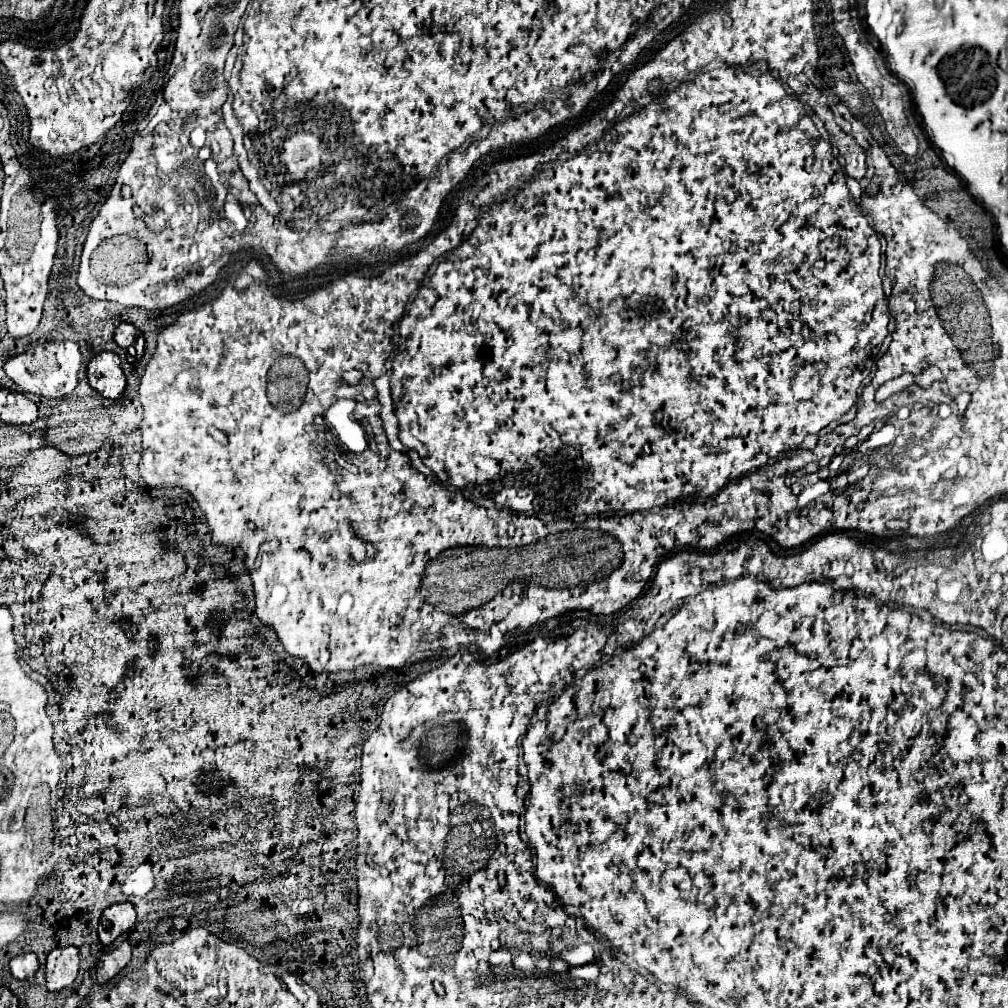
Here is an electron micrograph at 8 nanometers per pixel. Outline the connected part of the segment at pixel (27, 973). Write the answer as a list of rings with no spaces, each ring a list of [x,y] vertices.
[[[24,953],[10,961],[10,973],[16,979],[22,979],[22,981],[32,979],[36,975],[36,971],[38,971],[38,959],[34,953]]]

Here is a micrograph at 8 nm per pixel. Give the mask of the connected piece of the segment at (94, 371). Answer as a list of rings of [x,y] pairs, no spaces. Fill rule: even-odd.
[[[104,351],[88,363],[88,383],[94,391],[108,399],[120,399],[126,387],[126,377],[116,353]]]

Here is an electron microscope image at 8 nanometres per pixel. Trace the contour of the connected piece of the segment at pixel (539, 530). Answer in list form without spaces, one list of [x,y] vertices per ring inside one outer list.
[[[518,515],[518,517],[522,519],[522,533],[524,533],[522,545],[536,543],[549,534],[547,523],[537,517],[523,517],[522,515]]]

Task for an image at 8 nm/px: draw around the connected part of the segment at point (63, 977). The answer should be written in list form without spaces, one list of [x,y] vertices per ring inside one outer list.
[[[58,947],[46,957],[46,987],[48,991],[60,991],[70,987],[78,975],[78,949]]]

